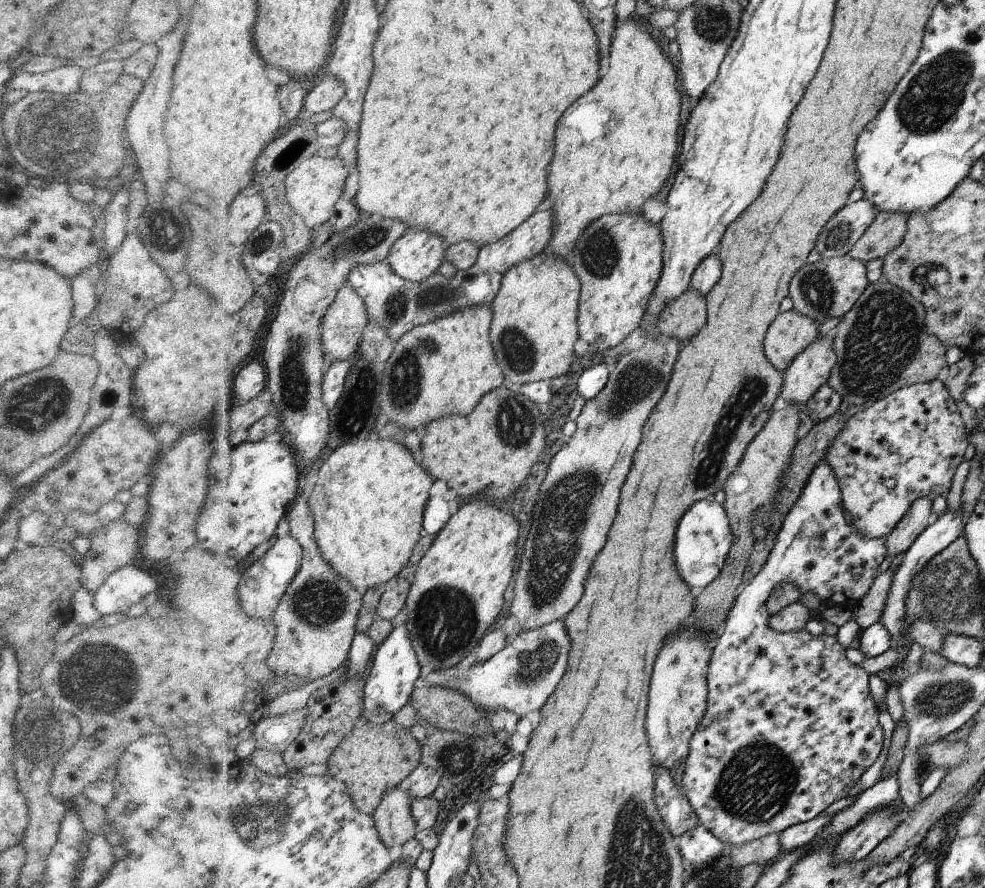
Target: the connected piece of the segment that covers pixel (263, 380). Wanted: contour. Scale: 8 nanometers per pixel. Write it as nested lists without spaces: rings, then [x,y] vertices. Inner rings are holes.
[[[250,361],[238,374],[236,380],[236,402],[239,404],[252,401],[269,387],[269,372],[262,361]]]

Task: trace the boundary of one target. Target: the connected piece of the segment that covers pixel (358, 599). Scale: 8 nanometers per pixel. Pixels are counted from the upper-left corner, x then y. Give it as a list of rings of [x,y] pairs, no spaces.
[[[301,493],[287,516],[291,534],[301,542],[305,558],[302,571],[275,614],[278,640],[267,662],[277,674],[302,676],[308,683],[336,672],[350,658],[365,598],[365,592],[346,576],[340,576],[324,557],[316,533],[318,520],[310,499],[311,496]]]

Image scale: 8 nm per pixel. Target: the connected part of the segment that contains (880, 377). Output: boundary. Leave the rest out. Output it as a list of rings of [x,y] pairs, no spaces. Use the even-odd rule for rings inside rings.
[[[881,279],[870,283],[833,333],[832,346],[837,362],[827,384],[848,406],[876,403],[900,388],[939,380],[950,368],[950,348],[926,332],[924,306],[902,288],[890,285],[889,281]]]

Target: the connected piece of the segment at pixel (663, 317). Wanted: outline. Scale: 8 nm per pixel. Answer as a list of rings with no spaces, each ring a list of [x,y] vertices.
[[[690,287],[678,300],[672,300],[672,302],[660,312],[660,316],[656,318],[658,321],[658,328],[661,334],[672,338],[672,336],[678,336],[680,340],[688,340],[692,338],[706,322],[706,300],[700,292],[692,290]]]

